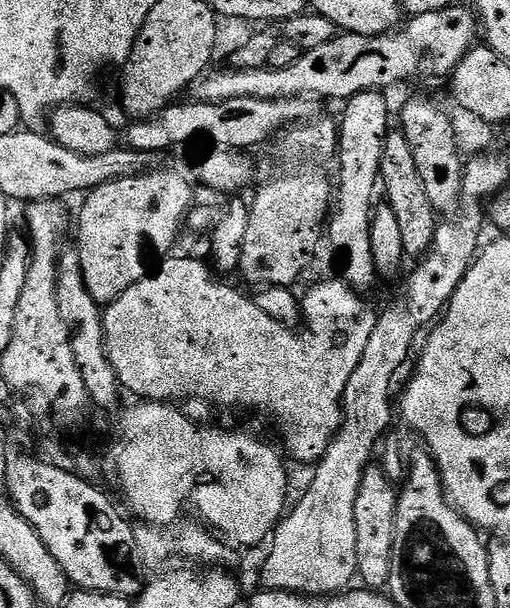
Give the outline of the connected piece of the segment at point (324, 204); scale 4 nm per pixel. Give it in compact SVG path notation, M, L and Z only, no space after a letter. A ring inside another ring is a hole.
M324 115L312 121L303 121L286 128L276 142L277 153L281 156L281 173L261 185L257 198L251 201L249 223L243 235L243 251L239 266L240 276L245 276L256 287L293 287L296 281L309 269L317 248L323 245L327 233L327 222L331 206L335 201L335 185L329 182L328 165L334 164L339 153L339 125Z

